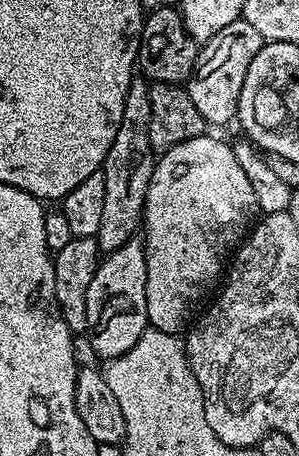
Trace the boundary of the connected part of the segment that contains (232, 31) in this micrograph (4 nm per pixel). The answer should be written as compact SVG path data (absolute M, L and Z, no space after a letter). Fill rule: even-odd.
M246 19L232 21L232 25L224 25L216 37L212 37L198 52L198 64L190 74L184 86L188 97L192 97L192 105L196 105L200 117L211 128L222 127L233 120L238 113L240 89L244 89L244 77L248 77L248 65L252 65L252 57L260 53L264 40L262 34Z

